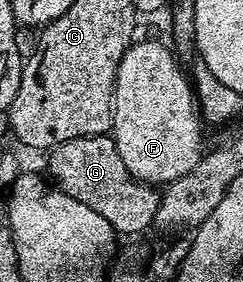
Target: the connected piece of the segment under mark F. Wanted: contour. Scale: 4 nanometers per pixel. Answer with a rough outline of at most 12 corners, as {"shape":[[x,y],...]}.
{"shape":[[132,41],[111,130],[125,168],[166,184],[203,157],[192,83]]}

